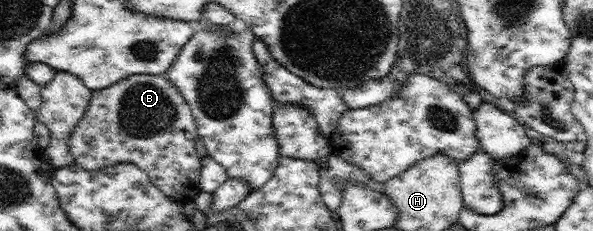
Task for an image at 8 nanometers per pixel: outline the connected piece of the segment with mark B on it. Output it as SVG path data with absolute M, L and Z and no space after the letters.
M138 74L129 75L104 89L93 90L84 117L71 131L69 147L75 163L86 171L102 171L121 163L134 164L150 177L163 194L185 204L194 201L201 192L199 170L202 159L195 149L198 138L190 107L166 75Z

